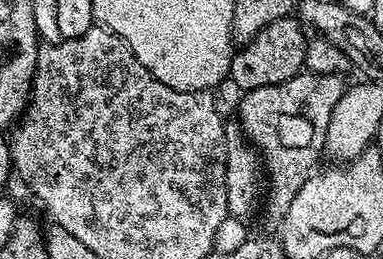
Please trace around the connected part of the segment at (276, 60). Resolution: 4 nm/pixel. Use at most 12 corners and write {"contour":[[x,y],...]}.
{"contour":[[298,17],[273,20],[232,53],[239,92],[281,84],[304,69]]}

